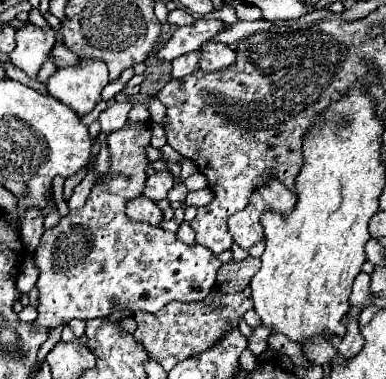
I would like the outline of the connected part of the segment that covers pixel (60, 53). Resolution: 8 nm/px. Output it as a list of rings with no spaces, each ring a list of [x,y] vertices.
[[[54,45],[52,57],[56,59],[56,65],[58,65],[58,67],[74,67],[74,65],[80,61],[80,59],[78,59],[68,47],[64,47],[64,45]]]

